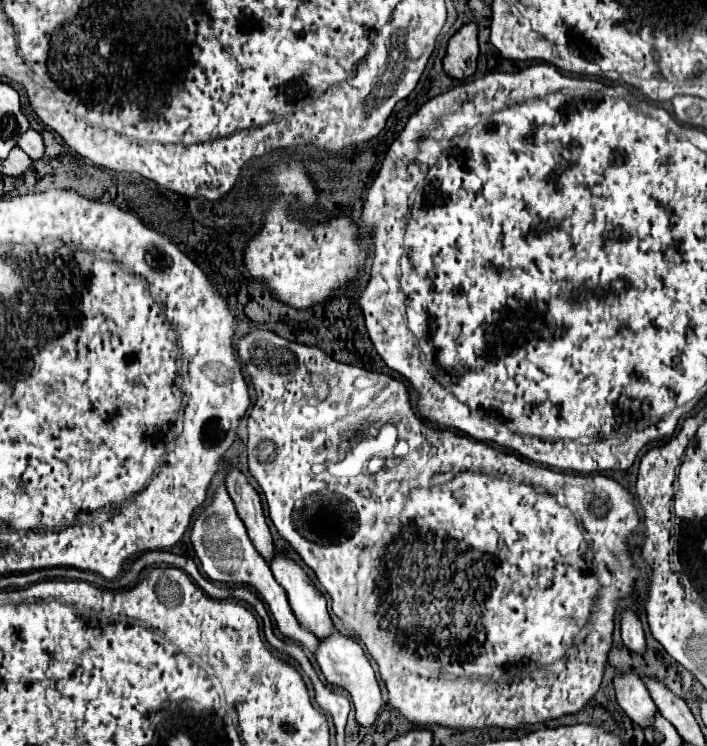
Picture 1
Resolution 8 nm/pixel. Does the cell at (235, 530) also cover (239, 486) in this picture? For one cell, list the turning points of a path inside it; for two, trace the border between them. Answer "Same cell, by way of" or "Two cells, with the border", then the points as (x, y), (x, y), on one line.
Two cells, with the border (225, 483), (229, 497), (234, 501), (236, 512), (240, 520), (244, 522), (250, 540), (254, 543), (260, 556), (264, 558), (266, 564), (270, 565)

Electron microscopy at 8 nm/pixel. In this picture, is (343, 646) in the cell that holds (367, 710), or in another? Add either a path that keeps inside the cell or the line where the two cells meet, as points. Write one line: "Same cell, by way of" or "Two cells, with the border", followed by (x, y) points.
Same cell, by way of (362, 678)

